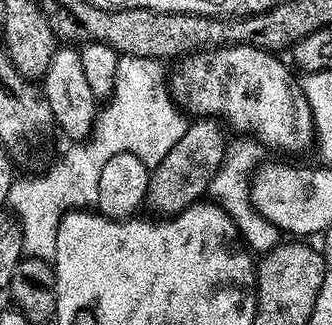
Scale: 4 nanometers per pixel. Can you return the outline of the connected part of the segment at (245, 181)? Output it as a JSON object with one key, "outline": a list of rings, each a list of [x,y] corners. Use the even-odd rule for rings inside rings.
{"outline":[[[243,136],[235,145],[233,142],[220,171],[216,171],[216,176],[212,179],[208,194],[209,200],[230,216],[232,223],[238,228],[238,236],[258,255],[269,253],[280,243],[280,231],[271,221],[264,219],[264,215],[260,215],[260,211],[250,201],[252,170],[263,160],[262,152],[263,146],[253,136]]]}

